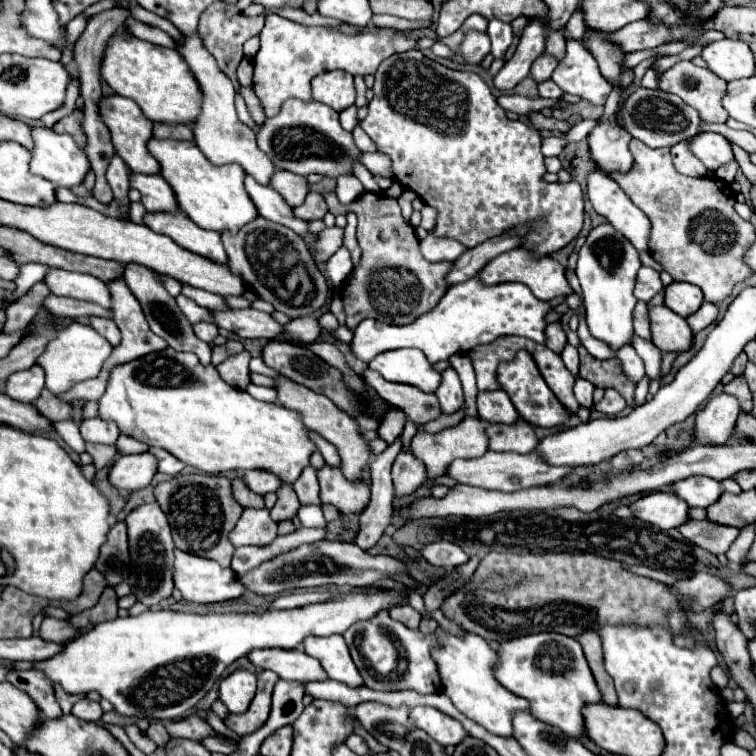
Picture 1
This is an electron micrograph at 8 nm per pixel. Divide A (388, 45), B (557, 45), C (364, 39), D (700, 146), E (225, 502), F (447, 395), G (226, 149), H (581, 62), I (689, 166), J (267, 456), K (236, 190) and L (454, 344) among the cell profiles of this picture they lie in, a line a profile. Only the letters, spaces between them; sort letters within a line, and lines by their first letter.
A C
B
D
E
F
G
H
I
J
K
L

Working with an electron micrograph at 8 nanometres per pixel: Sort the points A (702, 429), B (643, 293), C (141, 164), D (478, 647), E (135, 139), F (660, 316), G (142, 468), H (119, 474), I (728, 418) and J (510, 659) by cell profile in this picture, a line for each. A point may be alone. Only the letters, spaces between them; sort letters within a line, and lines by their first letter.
A I
B
C E
D
F
G H
J

